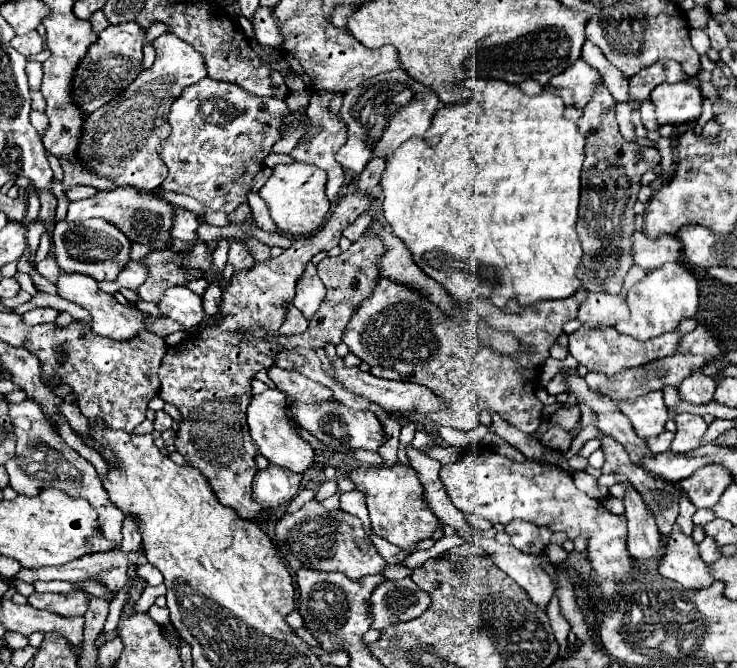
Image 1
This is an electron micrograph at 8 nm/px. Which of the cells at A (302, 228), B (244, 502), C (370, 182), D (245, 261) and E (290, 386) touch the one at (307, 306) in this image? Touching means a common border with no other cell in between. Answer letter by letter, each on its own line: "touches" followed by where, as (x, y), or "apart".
A: apart
B: touches (296, 282)
C: apart
D: apart
E: apart

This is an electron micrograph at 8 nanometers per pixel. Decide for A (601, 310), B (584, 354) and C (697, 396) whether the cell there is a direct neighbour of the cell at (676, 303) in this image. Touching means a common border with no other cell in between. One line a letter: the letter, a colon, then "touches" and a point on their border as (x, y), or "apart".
A: touches (629, 313)
B: touches (639, 339)
C: apart

